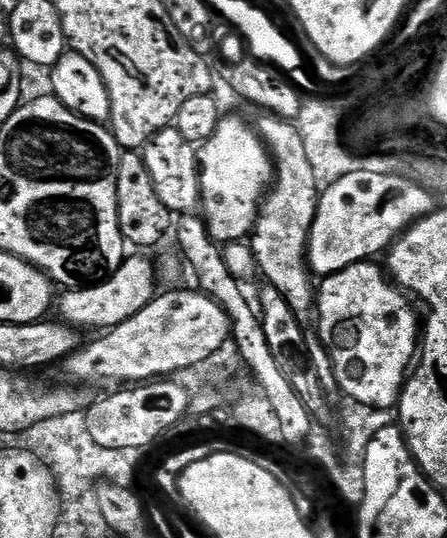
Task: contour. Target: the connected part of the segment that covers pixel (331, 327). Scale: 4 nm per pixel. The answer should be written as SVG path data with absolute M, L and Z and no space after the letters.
M368 260L358 262L349 268L345 268L336 274L328 274L322 279L323 283L317 286L317 314L319 310L319 327L317 333L319 339L325 344L325 348L329 352L331 362L335 366L336 378L344 395L352 397L353 400L359 400L363 404L371 405L375 409L394 411L399 405L399 396L403 393L403 384L409 377L409 371L412 369L413 363L417 358L417 347L421 342L421 318L415 315L413 307L407 303L408 295L388 275L385 273L382 265L374 266L374 261Z

